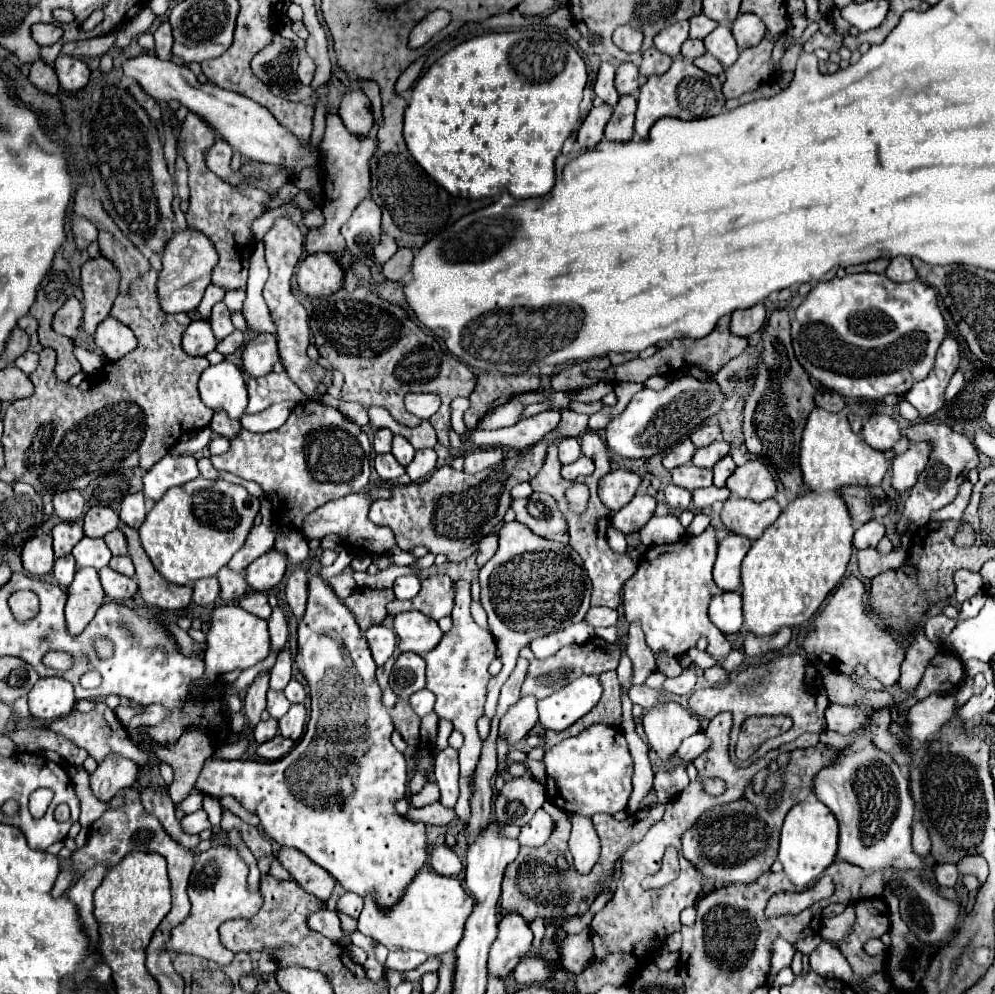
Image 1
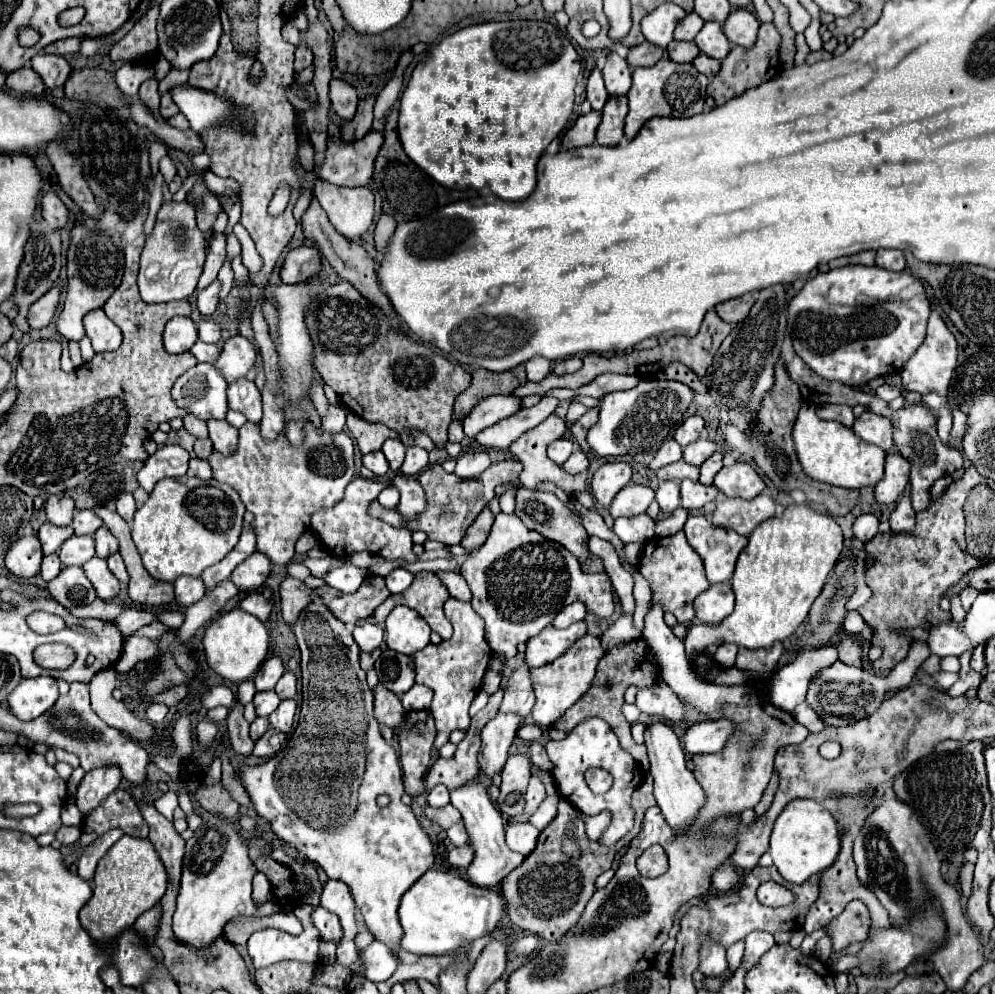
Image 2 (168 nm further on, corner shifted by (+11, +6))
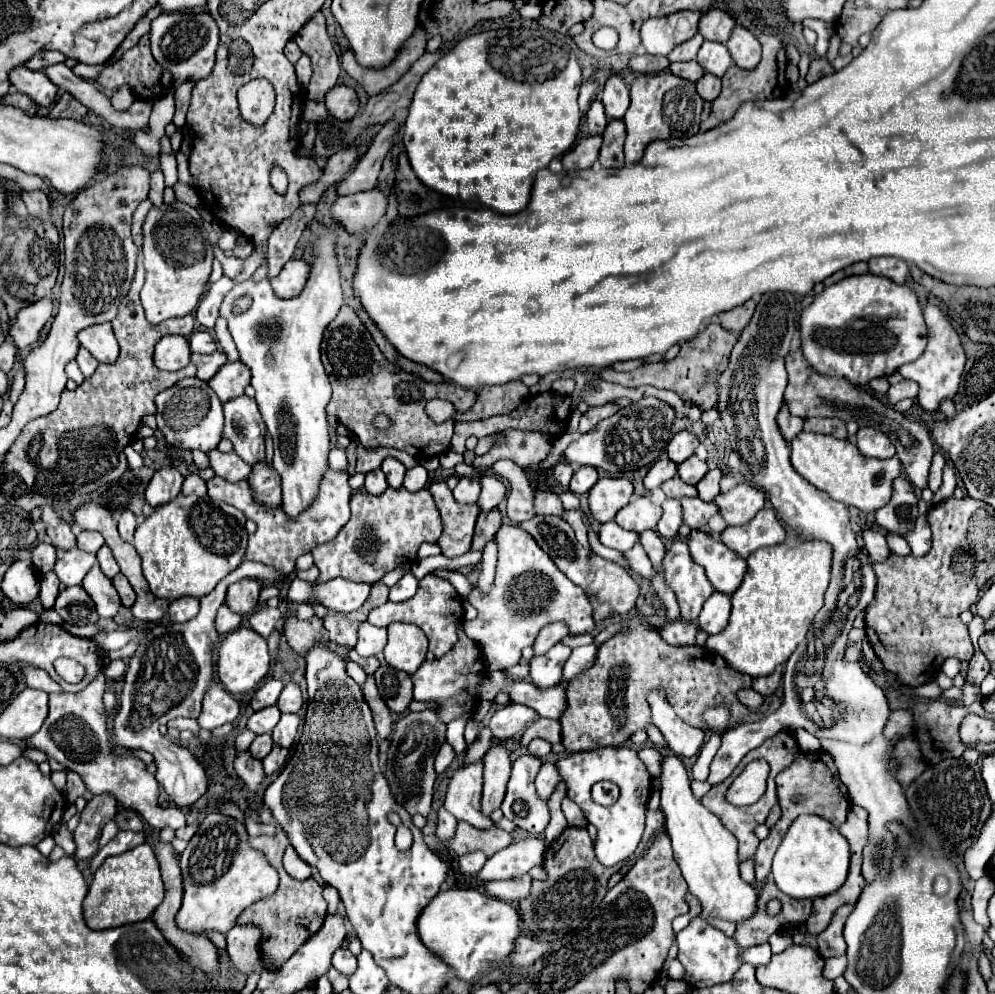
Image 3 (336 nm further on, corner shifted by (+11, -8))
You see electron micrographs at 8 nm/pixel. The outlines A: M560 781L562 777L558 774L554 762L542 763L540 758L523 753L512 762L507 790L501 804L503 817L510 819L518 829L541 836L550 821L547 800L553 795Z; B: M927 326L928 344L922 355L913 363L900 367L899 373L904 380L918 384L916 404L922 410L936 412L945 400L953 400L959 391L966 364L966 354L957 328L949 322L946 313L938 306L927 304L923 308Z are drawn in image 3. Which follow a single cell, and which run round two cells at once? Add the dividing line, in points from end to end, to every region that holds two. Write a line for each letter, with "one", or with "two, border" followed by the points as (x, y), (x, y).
A: two, border (543, 763), (535, 774), (534, 790), (540, 798), (546, 800)
B: one

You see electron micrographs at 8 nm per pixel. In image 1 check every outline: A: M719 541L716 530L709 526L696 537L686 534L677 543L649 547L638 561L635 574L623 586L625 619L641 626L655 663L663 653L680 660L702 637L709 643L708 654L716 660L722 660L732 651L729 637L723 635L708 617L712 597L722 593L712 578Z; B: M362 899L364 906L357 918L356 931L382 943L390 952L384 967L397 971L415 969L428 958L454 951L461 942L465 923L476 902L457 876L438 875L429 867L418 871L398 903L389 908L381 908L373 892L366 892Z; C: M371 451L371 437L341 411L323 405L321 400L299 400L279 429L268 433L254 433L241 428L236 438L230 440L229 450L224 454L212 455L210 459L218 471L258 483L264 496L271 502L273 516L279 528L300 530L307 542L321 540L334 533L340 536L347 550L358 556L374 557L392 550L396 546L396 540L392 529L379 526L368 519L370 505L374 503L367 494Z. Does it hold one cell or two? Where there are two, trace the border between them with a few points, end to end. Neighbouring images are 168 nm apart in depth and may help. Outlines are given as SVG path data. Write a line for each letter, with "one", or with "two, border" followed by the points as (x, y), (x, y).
A: one
B: two, border (390, 952), (399, 949), (421, 950), (428, 957)
C: two, border (366, 491), (353, 492), (322, 504), (302, 520), (300, 529)

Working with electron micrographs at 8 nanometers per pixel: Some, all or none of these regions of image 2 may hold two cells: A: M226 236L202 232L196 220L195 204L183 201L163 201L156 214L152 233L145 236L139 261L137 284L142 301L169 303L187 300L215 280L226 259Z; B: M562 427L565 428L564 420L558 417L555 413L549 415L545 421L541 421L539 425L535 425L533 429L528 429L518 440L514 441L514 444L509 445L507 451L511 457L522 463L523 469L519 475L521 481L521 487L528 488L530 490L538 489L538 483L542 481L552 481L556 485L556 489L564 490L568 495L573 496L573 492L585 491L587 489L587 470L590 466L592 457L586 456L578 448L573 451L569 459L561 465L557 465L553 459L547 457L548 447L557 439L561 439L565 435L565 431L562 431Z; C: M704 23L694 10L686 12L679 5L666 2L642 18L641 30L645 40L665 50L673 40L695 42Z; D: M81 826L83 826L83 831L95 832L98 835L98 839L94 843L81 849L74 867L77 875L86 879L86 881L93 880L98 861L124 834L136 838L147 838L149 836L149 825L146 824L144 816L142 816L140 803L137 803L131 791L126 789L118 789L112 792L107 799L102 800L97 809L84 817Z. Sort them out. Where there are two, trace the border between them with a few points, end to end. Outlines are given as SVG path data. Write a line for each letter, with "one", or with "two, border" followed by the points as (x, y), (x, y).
A: two, border (209, 235), (206, 242), (205, 261), (196, 283), (197, 291)
B: two, border (561, 467), (571, 474), (583, 470), (586, 471)
C: two, border (688, 12), (674, 27), (673, 39)
D: two, border (125, 833), (120, 828), (115, 827), (109, 828), (98, 836)

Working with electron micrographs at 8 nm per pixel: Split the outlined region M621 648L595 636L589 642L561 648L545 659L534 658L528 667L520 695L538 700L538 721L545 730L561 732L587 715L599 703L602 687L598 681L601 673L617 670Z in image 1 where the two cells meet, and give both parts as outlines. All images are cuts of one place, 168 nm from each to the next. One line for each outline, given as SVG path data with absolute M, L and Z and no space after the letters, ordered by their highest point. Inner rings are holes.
M595 636L589 642L572 644L561 648L554 655L545 659L534 658L528 667L527 676L522 683L520 695L533 696L537 700L549 698L549 695L561 690L574 679L582 675L601 675L609 670L617 670L621 659L621 648L617 644L607 643L601 637Z
M582 675L549 698L538 700L538 721L545 730L561 732L592 711L602 691L598 675Z

